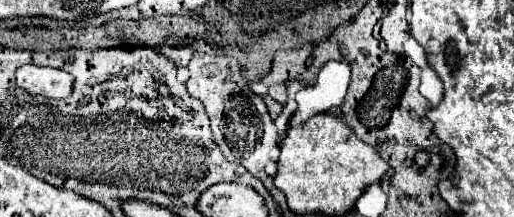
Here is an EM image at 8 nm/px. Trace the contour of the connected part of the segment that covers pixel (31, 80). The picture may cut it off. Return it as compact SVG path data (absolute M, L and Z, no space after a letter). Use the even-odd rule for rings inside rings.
M20 66L16 70L16 84L34 94L46 98L68 98L72 94L74 76L56 70L56 68L40 68L40 66Z

